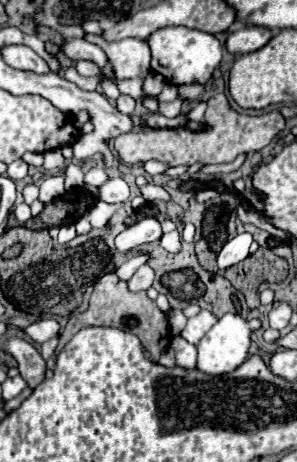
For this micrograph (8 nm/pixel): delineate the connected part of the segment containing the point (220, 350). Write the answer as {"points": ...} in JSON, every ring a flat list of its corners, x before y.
{"points":[[226,313,198,343,198,369,208,375,234,371,246,359,250,333,258,325,258,319,246,321,238,313]]}

